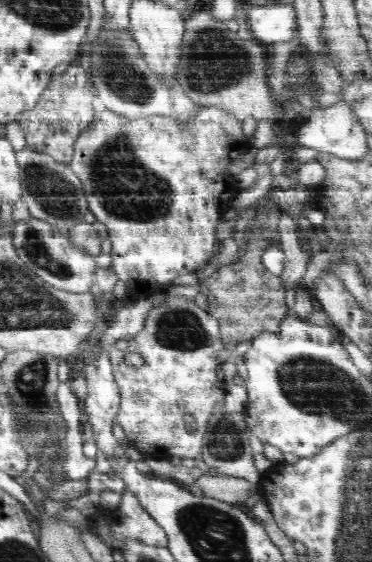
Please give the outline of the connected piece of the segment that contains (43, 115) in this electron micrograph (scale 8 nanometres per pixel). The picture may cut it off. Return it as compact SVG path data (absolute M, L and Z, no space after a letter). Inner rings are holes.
M76 61L70 63L66 70L51 77L38 103L28 111L16 115L27 141L26 147L52 156L56 161L68 164L74 155L76 140L90 127L95 111L92 100L96 97L88 75Z

